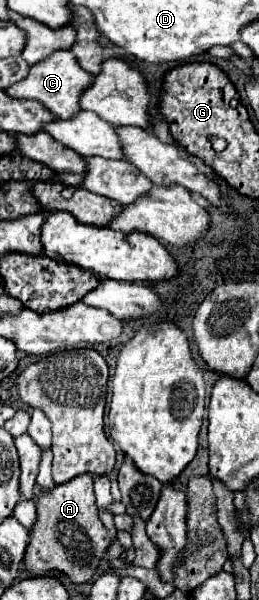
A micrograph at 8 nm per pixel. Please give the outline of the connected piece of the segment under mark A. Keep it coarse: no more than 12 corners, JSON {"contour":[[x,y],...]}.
{"contour":[[93,476],[37,492],[35,576],[91,580],[109,546]]}

